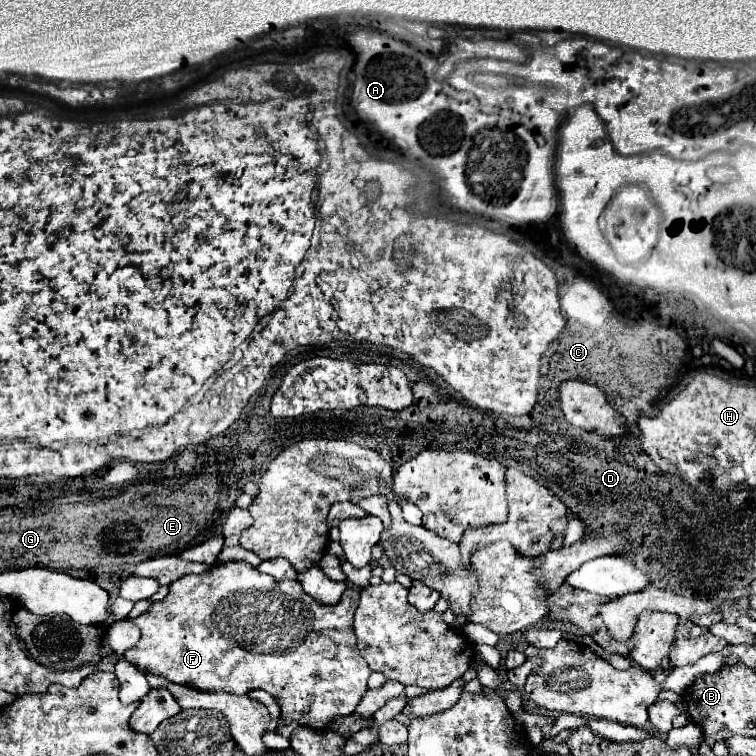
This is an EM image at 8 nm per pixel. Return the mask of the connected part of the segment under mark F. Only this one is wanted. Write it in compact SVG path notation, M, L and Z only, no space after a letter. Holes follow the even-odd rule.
M246 562L214 564L208 572L188 574L174 582L164 600L152 604L144 614L134 618L134 624L142 630L142 638L136 646L126 650L124 656L138 668L150 666L150 670L158 670L158 674L166 674L166 678L174 678L174 682L190 682L190 686L198 686L198 690L230 690L230 694L248 694L254 688L268 690L280 702L284 724L296 720L302 726L324 730L330 726L332 718L352 714L368 690L370 668L358 654L352 626L358 600L360 590L348 588L338 604L324 606L306 594L298 580L274 580ZM246 590L274 590L274 594L290 594L290 598L298 598L298 602L310 606L310 634L306 634L306 642L302 642L302 670L298 670L298 650L286 650L286 654L254 654L254 650L246 650L246 646L238 646L238 642L230 642L230 638L218 634L218 626L214 626L214 610L218 610L218 602L230 598L230 594L246 594Z

